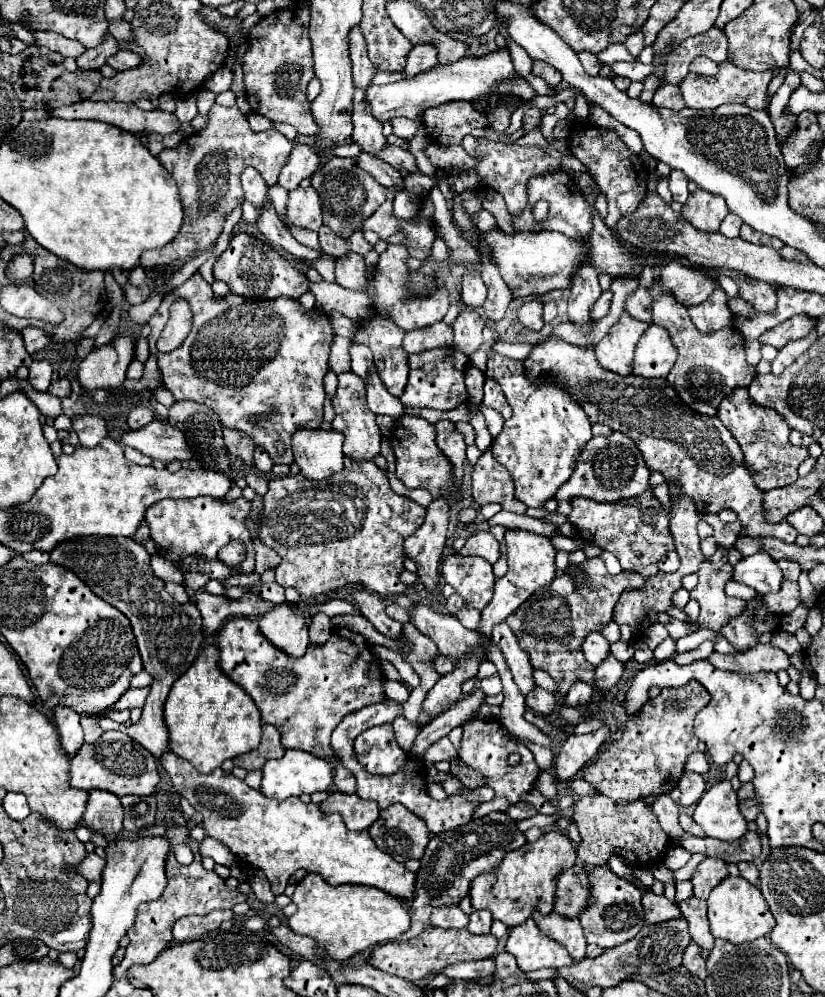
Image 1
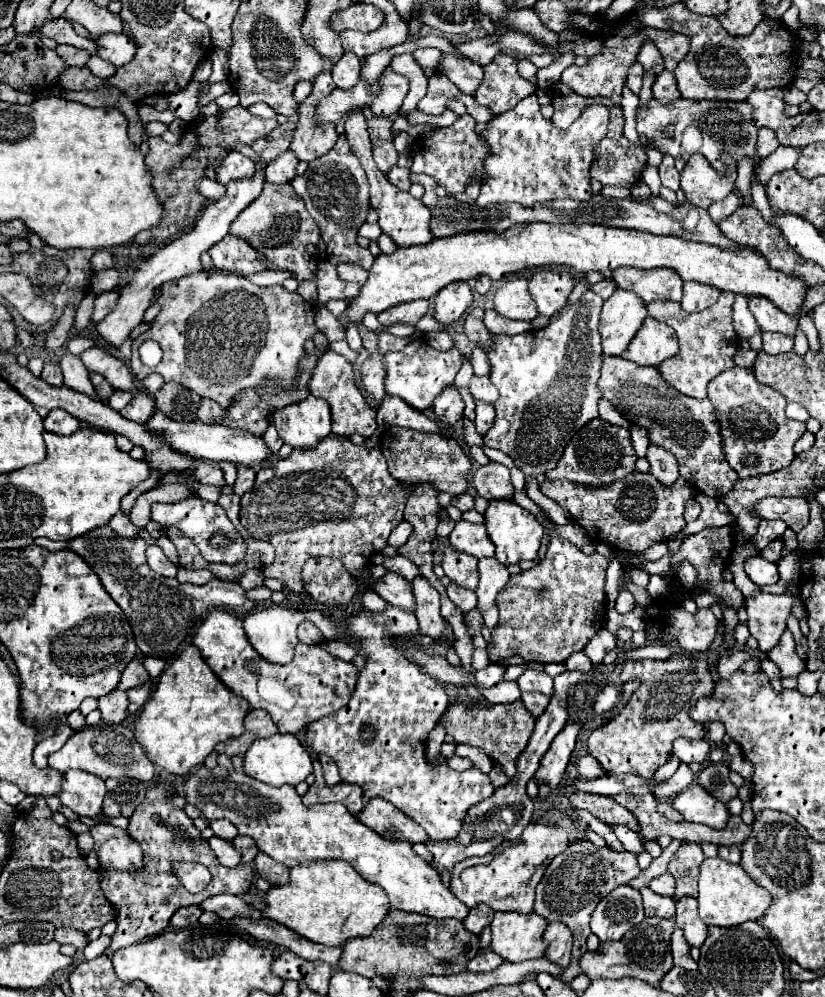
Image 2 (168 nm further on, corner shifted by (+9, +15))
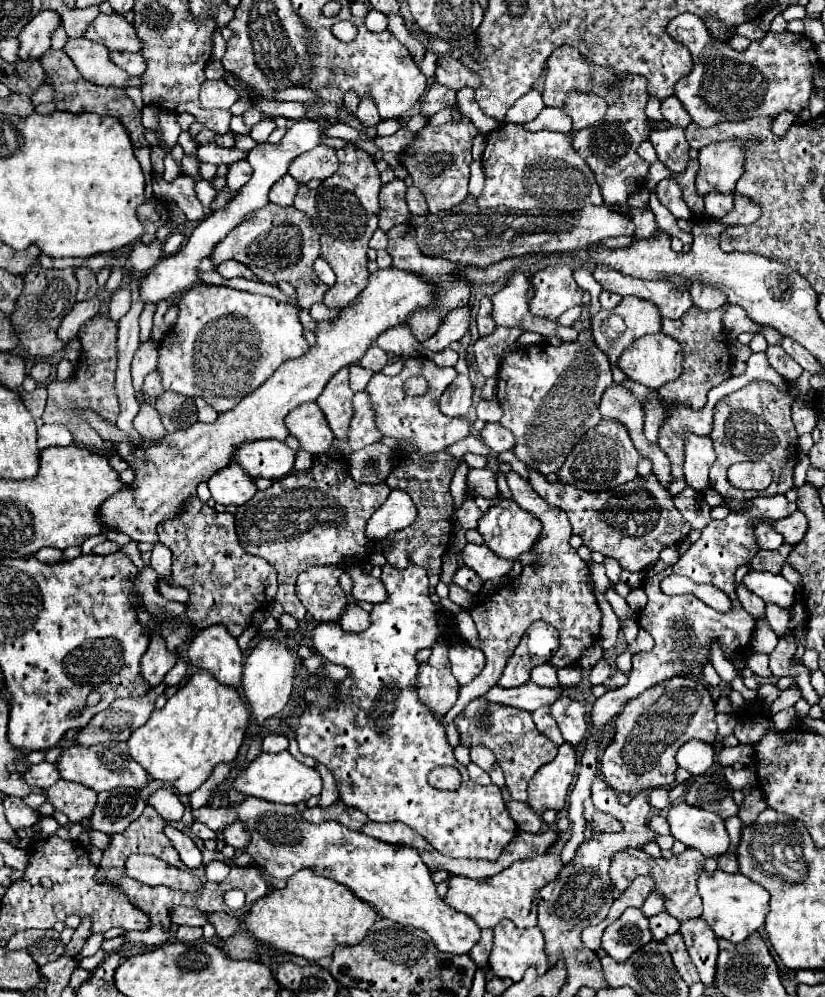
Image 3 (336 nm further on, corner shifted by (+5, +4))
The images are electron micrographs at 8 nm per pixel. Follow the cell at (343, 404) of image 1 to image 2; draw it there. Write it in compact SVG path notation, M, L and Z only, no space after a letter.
M328 350L314 370L314 376L310 380L310 394L324 398L330 404L332 412L332 432L338 436L352 436L362 434L364 438L372 436L376 430L376 412L370 408L370 404L364 400L362 392L354 384L354 372L352 366L344 360L344 356Z

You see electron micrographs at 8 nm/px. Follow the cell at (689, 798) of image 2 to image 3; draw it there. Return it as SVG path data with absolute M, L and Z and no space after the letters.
M680 803L670 807L666 819L670 823L670 835L686 847L702 851L704 857L724 855L730 845L724 821L710 811Z

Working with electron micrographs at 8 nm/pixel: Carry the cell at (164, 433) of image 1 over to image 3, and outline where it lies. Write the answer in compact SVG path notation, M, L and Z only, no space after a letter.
M254 441L240 445L232 463L238 463L248 471L250 477L266 477L266 479L282 479L292 471L294 451L288 449L282 441Z

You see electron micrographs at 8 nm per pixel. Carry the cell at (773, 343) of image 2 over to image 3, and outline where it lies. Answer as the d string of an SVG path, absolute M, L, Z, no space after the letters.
M770 345L766 349L766 357L770 361L770 365L784 377L784 379L798 379L802 375L802 367L780 347L780 345Z

